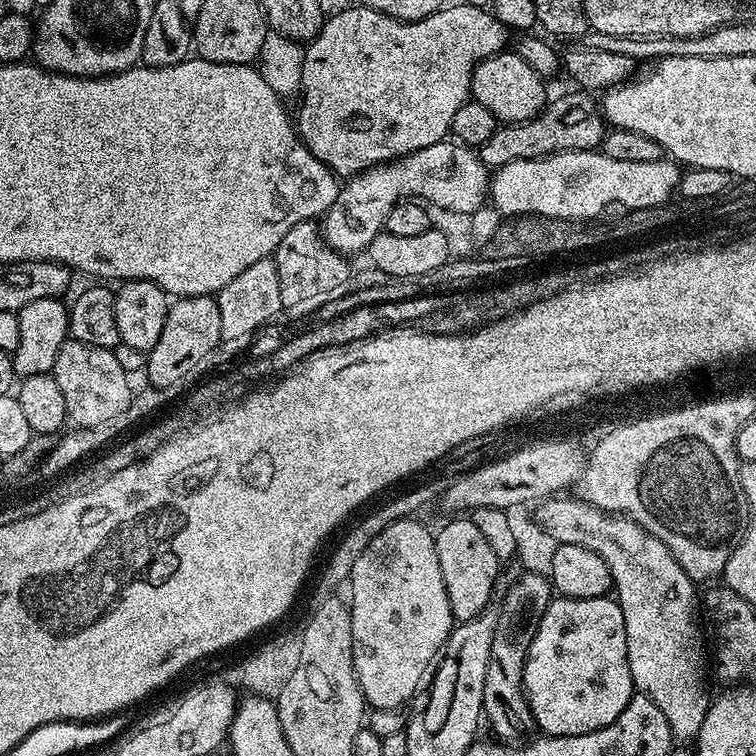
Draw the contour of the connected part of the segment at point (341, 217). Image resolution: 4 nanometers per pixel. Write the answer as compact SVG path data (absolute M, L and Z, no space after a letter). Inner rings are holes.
M443 140L400 160L368 168L345 184L322 221L320 231L328 247L351 256L367 249L383 229L386 215L401 199L433 200L433 205L460 212L478 210L490 192L490 169L471 147L454 140Z

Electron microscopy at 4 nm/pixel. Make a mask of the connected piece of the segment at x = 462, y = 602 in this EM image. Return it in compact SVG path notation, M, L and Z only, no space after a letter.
M452 518L441 532L435 533L438 550L438 566L442 566L442 582L446 582L446 594L450 598L453 621L474 618L489 607L488 599L496 588L496 575L502 561L490 550L490 542L478 531L470 518Z

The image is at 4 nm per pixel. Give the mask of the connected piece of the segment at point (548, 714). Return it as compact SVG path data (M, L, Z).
M611 595L598 598L570 598L569 596L553 598L536 624L536 633L530 642L524 663L524 697L528 700L527 711L530 716L532 712L537 726L540 727L539 731L546 736L573 736L574 734L590 734L594 730L602 730L606 726L610 726L610 722L614 722L614 718L618 718L618 714L622 714L622 710L626 710L632 695L634 695L634 687L631 680L630 662L627 661L626 622L622 618L620 605Z

